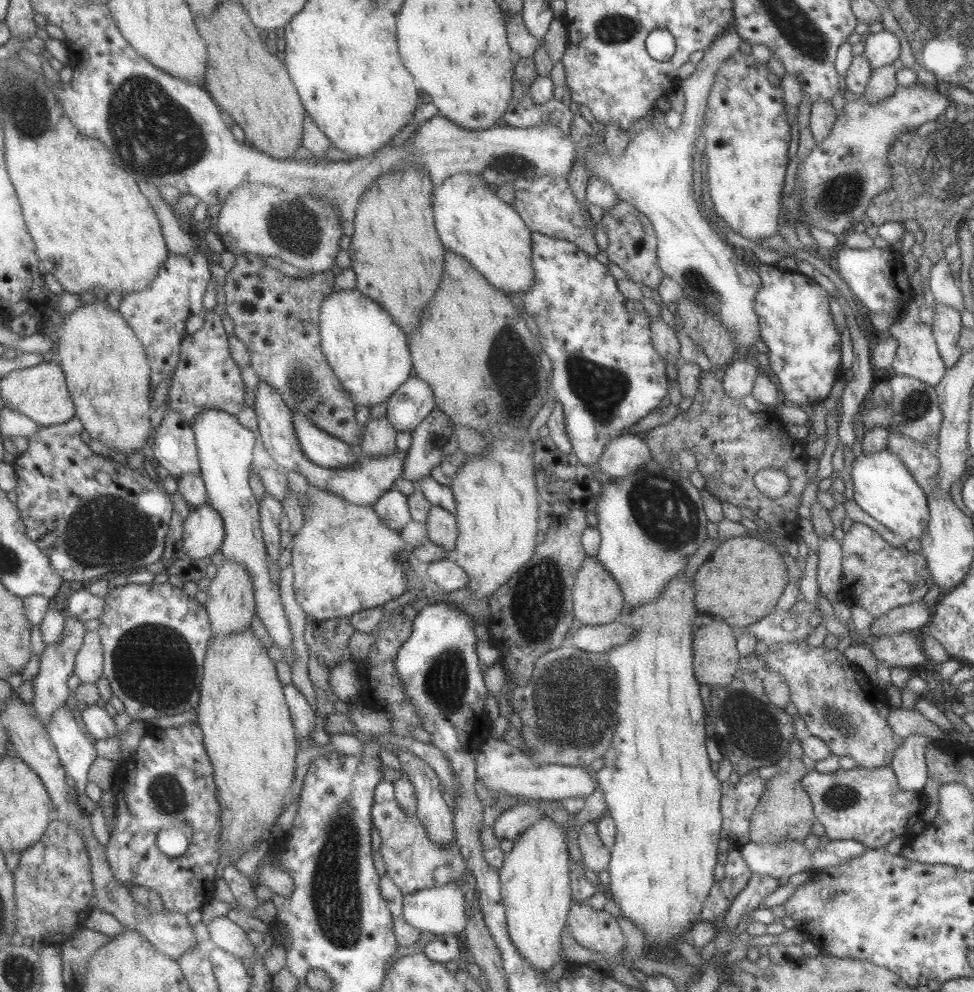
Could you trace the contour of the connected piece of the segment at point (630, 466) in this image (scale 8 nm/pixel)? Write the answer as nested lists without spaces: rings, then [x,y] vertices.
[[[623,433],[609,440],[603,447],[597,466],[601,472],[613,479],[619,479],[635,473],[651,458],[650,450],[644,439],[637,437],[636,434]]]

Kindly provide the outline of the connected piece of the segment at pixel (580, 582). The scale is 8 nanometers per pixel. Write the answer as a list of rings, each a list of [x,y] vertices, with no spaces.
[[[586,556],[575,575],[572,588],[573,618],[579,620],[581,625],[607,624],[618,618],[623,604],[623,593],[617,581],[611,577],[611,573],[601,566],[601,561],[597,557]]]

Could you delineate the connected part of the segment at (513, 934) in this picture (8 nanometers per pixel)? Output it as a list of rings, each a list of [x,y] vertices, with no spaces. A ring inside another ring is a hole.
[[[543,815],[531,827],[517,835],[513,848],[504,856],[501,868],[498,870],[500,880],[500,898],[505,911],[505,924],[509,941],[515,946],[517,954],[521,955],[533,969],[547,972],[553,965],[567,961],[560,946],[560,934],[566,925],[566,916],[573,900],[570,894],[570,878],[568,850],[565,835],[560,822],[552,821]]]

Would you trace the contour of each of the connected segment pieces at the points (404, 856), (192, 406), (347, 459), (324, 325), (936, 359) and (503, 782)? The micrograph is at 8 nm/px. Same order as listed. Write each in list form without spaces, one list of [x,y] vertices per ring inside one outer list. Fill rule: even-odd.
[[[380,781],[373,793],[370,808],[371,822],[379,832],[381,846],[378,850],[384,862],[386,875],[395,883],[402,895],[424,889],[438,887],[462,877],[467,868],[453,841],[444,846],[434,844],[416,813],[405,815],[394,796],[394,784]]]
[[[206,310],[200,313],[203,315],[201,327],[181,341],[179,363],[174,368],[174,376],[167,391],[168,403],[165,404],[165,412],[177,411],[189,424],[197,413],[205,409],[219,409],[237,416],[245,406],[240,369],[231,359],[228,334],[223,330],[220,316]]]
[[[292,412],[292,416],[293,430],[299,440],[299,448],[309,462],[332,469],[349,467],[362,458],[360,455],[356,456],[346,442],[323,432],[303,414]]]
[[[355,289],[332,291],[321,302],[318,316],[321,352],[355,405],[371,408],[385,403],[410,378],[412,363],[407,337],[379,304]]]
[[[923,297],[909,298],[907,313],[888,327],[886,334],[895,338],[898,344],[895,358],[889,370],[894,375],[912,377],[935,387],[945,375],[946,367],[939,356],[931,328],[919,320],[918,311],[919,308],[925,306],[924,303]]]
[[[486,735],[476,757],[476,778],[492,795],[507,794],[539,800],[563,800],[563,798],[590,796],[598,786],[596,778],[582,767],[559,764],[529,764],[530,759],[518,748]]]

